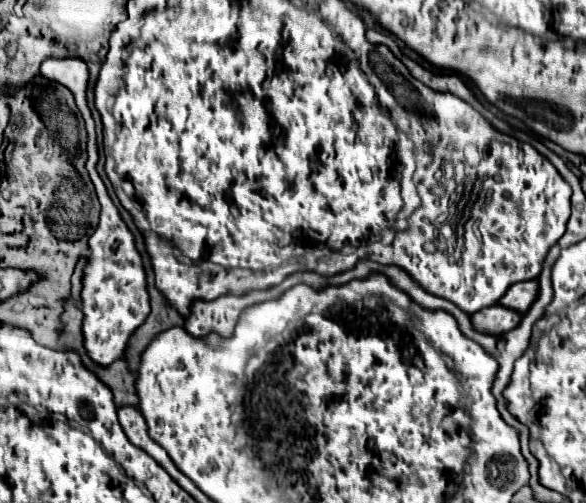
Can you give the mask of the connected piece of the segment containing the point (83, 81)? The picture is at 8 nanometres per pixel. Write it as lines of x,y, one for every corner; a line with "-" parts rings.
63,58
63,60
45,60
41,64
41,74
47,76
49,80
55,80
59,84
65,84
67,88
73,90
75,94
75,102
87,122
87,132
89,132
89,160
87,160
87,170
97,172
97,162
99,162
99,154
97,154
97,142
95,142
95,122
91,116
91,110
87,106
87,78
89,78
89,70
85,60
81,58

